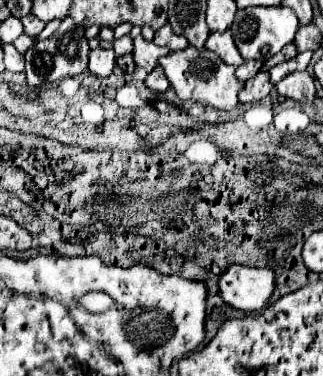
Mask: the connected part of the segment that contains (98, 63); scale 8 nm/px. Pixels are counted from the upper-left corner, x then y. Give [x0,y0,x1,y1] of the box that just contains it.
[90,48,116,76]

